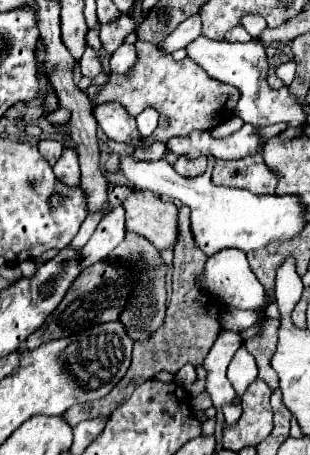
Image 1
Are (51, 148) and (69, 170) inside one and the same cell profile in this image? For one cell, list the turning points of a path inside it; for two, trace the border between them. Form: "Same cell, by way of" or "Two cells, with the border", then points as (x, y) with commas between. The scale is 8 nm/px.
Two cells, with the border (53, 167), (56, 165), (56, 162), (60, 159), (60, 156), (62, 155), (62, 152), (65, 150), (65, 148)

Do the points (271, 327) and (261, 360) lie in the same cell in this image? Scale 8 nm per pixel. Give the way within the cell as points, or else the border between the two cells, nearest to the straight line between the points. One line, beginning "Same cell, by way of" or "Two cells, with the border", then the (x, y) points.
Same cell, by way of (264, 344)

